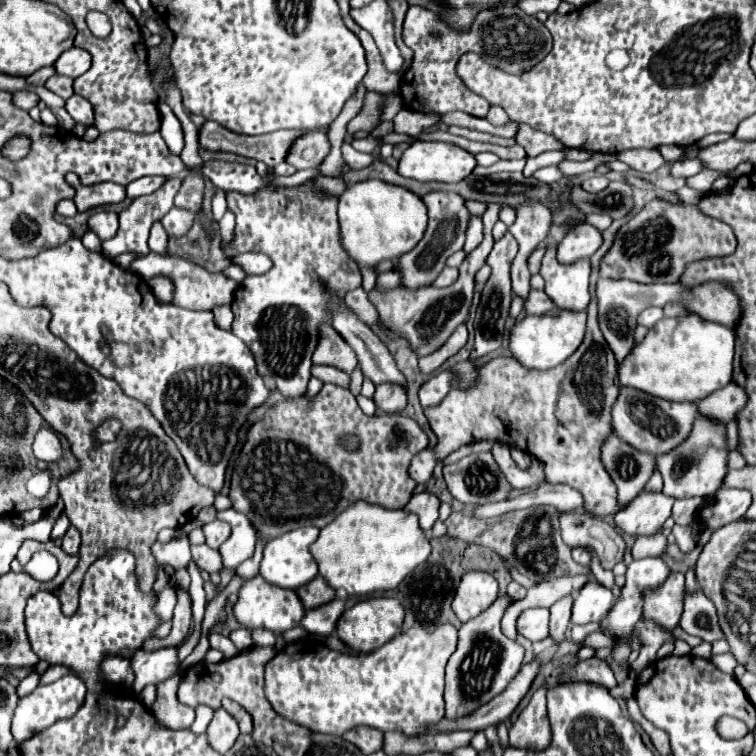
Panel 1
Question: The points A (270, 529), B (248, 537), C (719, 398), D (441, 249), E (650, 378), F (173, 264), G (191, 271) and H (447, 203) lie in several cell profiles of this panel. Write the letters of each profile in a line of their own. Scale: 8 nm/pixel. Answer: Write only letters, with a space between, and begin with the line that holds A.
A
B
C
D H
E
F G

